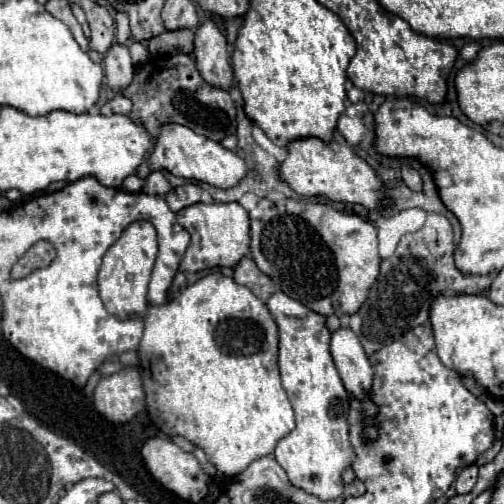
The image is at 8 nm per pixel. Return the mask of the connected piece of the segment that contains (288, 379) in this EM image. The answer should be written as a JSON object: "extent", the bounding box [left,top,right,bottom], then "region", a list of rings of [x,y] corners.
{"extent":[267,292,353,500],"region":[[[283,292],[273,294],[267,300],[267,308],[279,326],[281,382],[297,420],[297,426],[277,442],[275,458],[285,468],[293,486],[321,500],[339,498],[343,494],[341,474],[353,460],[353,448],[347,438],[349,394],[329,352],[331,332],[325,326],[325,316],[301,306],[301,302],[291,300]]]}

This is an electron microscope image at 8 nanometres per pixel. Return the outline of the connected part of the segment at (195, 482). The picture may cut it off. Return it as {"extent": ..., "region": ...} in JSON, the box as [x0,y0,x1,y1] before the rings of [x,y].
{"extent":[141,436,209,502],"region":[[[163,436],[147,438],[143,442],[141,456],[143,456],[143,462],[145,462],[147,470],[153,474],[153,478],[159,480],[161,486],[165,486],[167,490],[171,490],[179,498],[183,498],[187,502],[199,502],[209,492],[209,478],[205,476],[201,464],[197,462],[197,458],[193,454],[189,454],[189,452],[183,452],[169,438],[163,438]]]}

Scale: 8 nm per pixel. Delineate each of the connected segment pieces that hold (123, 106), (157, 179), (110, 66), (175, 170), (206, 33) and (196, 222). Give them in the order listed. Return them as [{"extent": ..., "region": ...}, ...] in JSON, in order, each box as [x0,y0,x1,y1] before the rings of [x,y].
[{"extent":[101,96,131,116],"region":[[[115,96],[109,102],[105,102],[105,106],[101,106],[101,114],[109,116],[109,114],[123,114],[129,116],[131,112],[131,100],[125,96]]]},{"extent":[143,172,171,196],"region":[[[151,172],[143,184],[143,192],[145,194],[161,194],[165,196],[171,190],[171,184],[167,182],[167,178],[161,172]]]},{"extent":[105,50,133,94],"region":[[[109,50],[105,54],[105,78],[107,86],[115,92],[121,94],[123,88],[127,88],[133,80],[133,62],[129,50]]]},{"extent":[149,126,247,188],"region":[[[161,126],[161,134],[155,140],[155,146],[149,154],[151,170],[169,170],[175,176],[181,176],[191,182],[207,182],[217,188],[231,188],[247,174],[247,164],[235,152],[223,148],[219,142],[213,142],[201,134],[195,134],[187,126]]]},{"extent":[195,20,235,90],"region":[[[211,20],[203,22],[195,32],[195,62],[209,86],[223,90],[231,90],[235,86],[227,40]]]},{"extent":[177,204,249,272],"region":[[[193,204],[177,212],[177,222],[191,234],[191,242],[179,266],[181,272],[199,272],[205,268],[233,268],[249,254],[249,214],[237,204]]]}]

